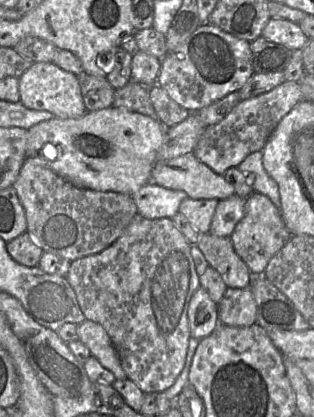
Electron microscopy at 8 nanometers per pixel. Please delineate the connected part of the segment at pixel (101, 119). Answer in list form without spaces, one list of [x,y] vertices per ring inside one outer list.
[[[112,106],[87,112],[80,119],[53,117],[27,130],[26,158],[38,159],[73,185],[132,195],[151,181],[167,130],[157,119]]]

